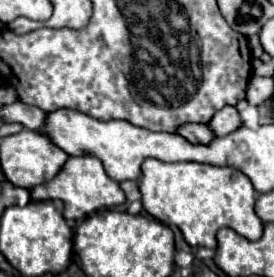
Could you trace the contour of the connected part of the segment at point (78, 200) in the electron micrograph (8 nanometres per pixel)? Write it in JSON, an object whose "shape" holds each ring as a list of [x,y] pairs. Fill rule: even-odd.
{"shape":[[[83,155],[83,157],[69,157],[65,161],[65,165],[61,167],[61,171],[49,183],[33,187],[31,189],[31,199],[33,201],[61,199],[63,205],[65,205],[65,209],[63,209],[65,219],[85,219],[93,211],[99,211],[103,207],[121,205],[125,201],[125,195],[123,195],[119,183],[109,179],[109,175],[105,173],[105,169],[103,169],[103,165],[97,157]]]}

